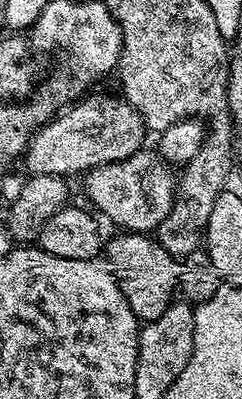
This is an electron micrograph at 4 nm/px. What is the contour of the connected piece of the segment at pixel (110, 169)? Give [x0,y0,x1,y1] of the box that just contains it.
[83,151,177,234]

